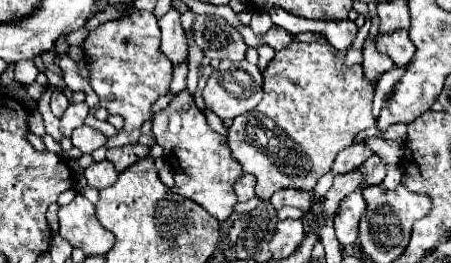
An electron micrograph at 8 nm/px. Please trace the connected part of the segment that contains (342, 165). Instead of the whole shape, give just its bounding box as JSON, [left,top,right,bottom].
[331,142,373,174]

